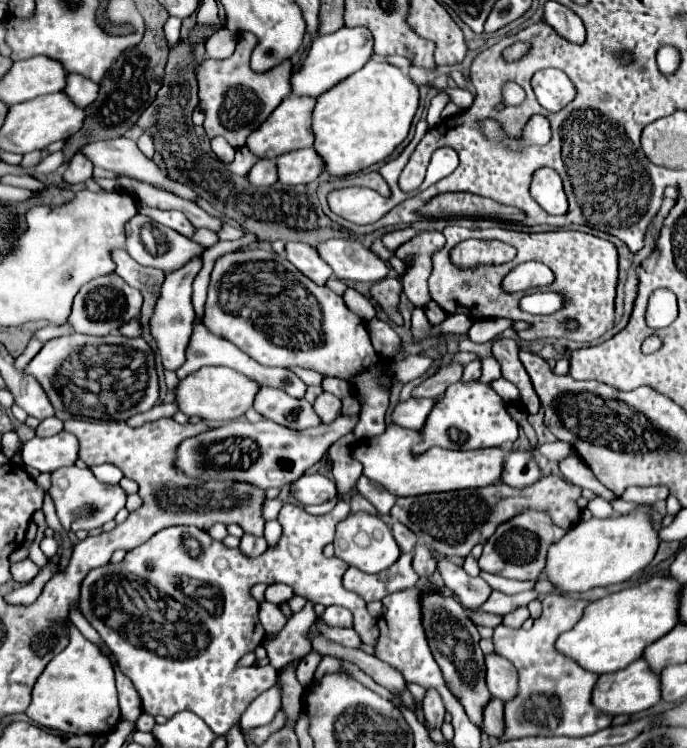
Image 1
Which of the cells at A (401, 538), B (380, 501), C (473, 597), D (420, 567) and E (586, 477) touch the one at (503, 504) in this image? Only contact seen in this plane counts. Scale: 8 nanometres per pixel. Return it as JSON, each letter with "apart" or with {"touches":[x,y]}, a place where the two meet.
{"A":{"touches":[409,530]},"B":{"touches":[392,506]},"C":{"touches":[443,555]},"D":{"touches":[428,547]},"E":{"touches":[571,482]}}

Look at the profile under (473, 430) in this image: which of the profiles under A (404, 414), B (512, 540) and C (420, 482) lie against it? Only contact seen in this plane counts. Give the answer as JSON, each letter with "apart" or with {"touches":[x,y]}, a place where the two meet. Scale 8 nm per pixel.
{"A":{"touches":[428,415]},"B":"apart","C":{"touches":[451,449]}}

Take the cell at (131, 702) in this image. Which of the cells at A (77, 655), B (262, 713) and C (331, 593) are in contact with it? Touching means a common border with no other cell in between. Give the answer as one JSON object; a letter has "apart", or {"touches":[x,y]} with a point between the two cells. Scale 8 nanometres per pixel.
{"A":{"touches":[116,692]},"B":"apart","C":{"touches":[133,686]}}

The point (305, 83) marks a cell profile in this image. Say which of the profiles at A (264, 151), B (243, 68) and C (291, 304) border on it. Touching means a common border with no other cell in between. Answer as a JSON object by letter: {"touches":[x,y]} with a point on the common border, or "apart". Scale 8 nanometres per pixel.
{"A":{"touches":[304,95]},"B":{"touches":[290,83]},"C":"apart"}

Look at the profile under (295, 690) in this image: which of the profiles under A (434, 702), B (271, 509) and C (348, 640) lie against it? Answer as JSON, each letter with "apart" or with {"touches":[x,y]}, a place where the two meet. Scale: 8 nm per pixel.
{"A":"apart","B":"apart","C":"apart"}

